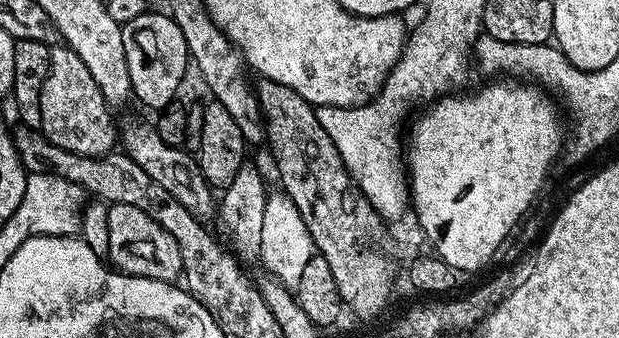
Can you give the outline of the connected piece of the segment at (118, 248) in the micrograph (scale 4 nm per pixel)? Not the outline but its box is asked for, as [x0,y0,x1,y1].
[108,205,182,282]

